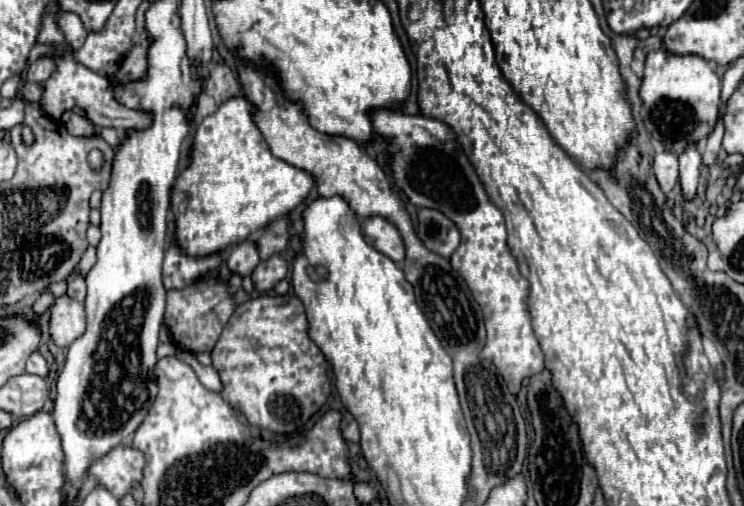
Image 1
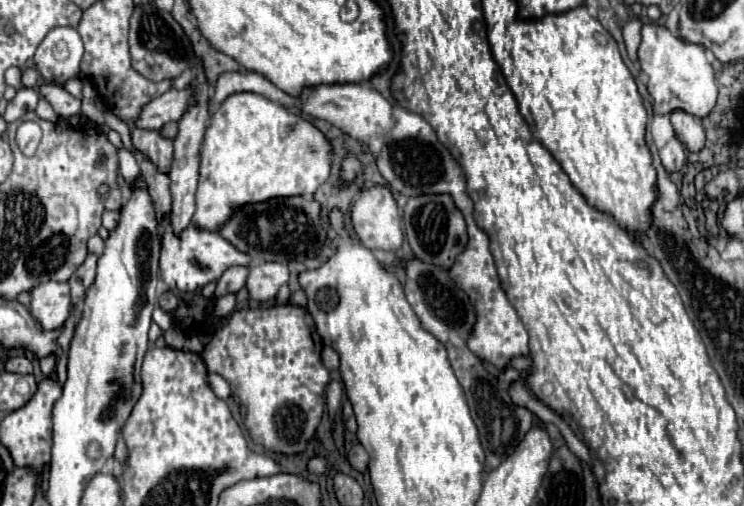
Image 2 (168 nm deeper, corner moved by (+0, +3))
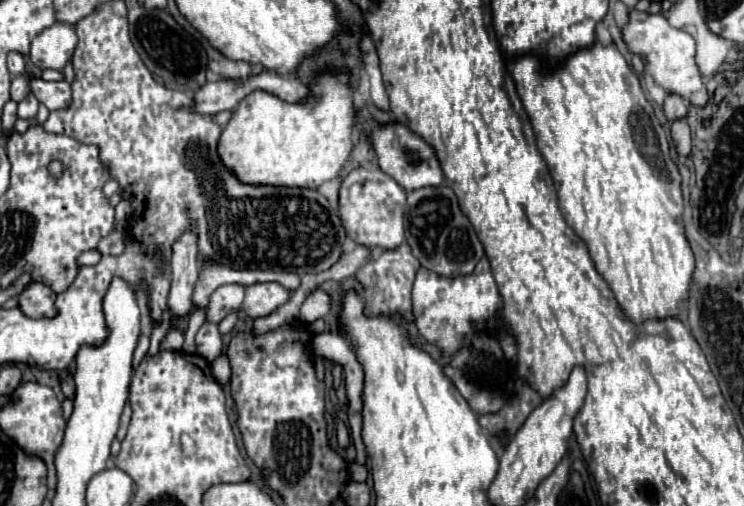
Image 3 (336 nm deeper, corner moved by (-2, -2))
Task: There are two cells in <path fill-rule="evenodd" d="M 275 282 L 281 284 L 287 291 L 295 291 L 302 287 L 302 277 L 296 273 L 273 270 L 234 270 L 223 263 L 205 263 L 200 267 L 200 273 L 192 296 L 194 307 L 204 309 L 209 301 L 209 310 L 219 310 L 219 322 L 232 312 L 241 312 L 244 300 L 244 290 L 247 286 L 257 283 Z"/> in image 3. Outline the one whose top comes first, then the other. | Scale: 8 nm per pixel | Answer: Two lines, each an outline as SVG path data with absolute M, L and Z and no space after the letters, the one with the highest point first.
M205 263L200 273L192 296L194 307L204 309L212 292L227 284L240 284L247 287L257 283L275 282L287 291L302 287L302 277L296 273L273 270L234 270L223 263Z
M240 284L219 286L209 296L209 310L219 310L219 322L232 312L241 312L245 287Z

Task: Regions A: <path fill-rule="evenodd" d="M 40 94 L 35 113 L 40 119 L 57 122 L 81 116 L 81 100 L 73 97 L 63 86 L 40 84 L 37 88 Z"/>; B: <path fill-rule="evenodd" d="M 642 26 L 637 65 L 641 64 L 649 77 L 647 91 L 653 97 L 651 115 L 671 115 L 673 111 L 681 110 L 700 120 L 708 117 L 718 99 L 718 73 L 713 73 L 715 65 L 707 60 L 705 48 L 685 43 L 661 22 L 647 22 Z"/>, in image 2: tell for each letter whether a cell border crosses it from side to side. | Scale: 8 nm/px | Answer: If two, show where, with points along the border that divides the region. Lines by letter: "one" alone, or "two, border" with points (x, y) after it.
A: two, border (40, 96), (51, 105), (59, 118)
B: one

